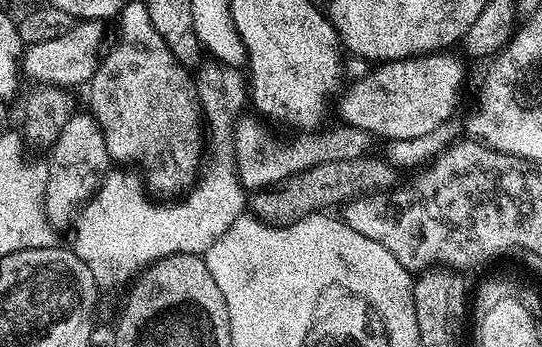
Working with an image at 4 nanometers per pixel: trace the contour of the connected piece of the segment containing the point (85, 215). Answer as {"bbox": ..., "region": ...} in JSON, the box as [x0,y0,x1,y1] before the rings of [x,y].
{"bbox":[72,63,248,290],"region":[[[219,63],[208,64],[212,65],[205,64],[199,70],[200,75],[198,73],[196,77],[197,97],[201,105],[206,140],[204,147],[206,158],[199,168],[196,182],[185,194],[186,199],[168,205],[154,203],[136,174],[112,169],[105,174],[99,188],[75,216],[72,250],[86,263],[99,290],[112,289],[124,283],[126,285],[144,268],[170,254],[204,254],[229,230],[236,218],[243,216],[245,212],[248,197],[238,175],[235,139],[238,134],[236,128],[238,113],[248,99],[246,79],[237,69]]]}

